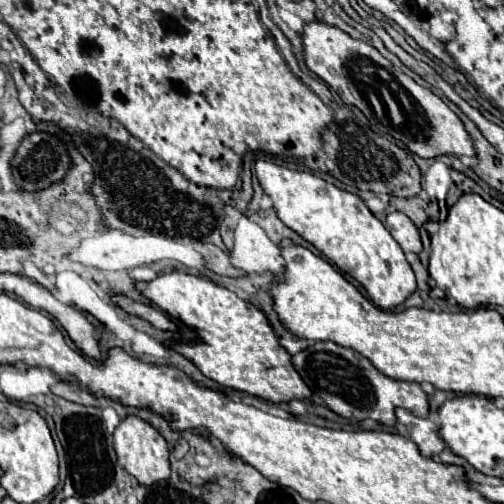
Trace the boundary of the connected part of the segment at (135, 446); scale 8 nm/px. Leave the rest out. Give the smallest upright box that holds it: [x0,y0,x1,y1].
[114,416,170,486]

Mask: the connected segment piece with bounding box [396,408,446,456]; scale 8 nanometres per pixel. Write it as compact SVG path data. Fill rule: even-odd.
M398 408L396 410L396 418L400 424L404 424L412 436L412 440L416 442L416 446L420 448L420 452L424 456L436 456L444 450L444 440L440 438L440 426L428 418L418 418L412 412Z

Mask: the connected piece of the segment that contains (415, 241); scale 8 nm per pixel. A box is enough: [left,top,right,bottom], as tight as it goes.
[386,212,422,254]

